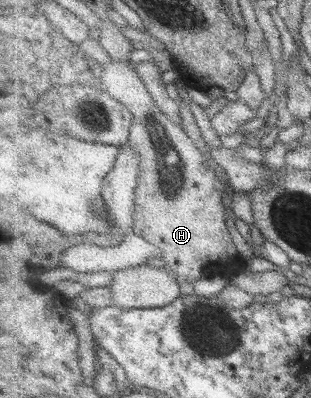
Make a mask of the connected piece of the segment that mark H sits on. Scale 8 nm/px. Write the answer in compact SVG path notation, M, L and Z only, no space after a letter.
M113 61L102 66L103 90L120 101L134 117L128 142L138 154L141 173L133 232L162 250L159 259L165 262L163 269L169 271L179 284L193 284L207 276L206 264L225 264L225 256L237 254L221 201L223 184L187 132L160 111L135 66Z

